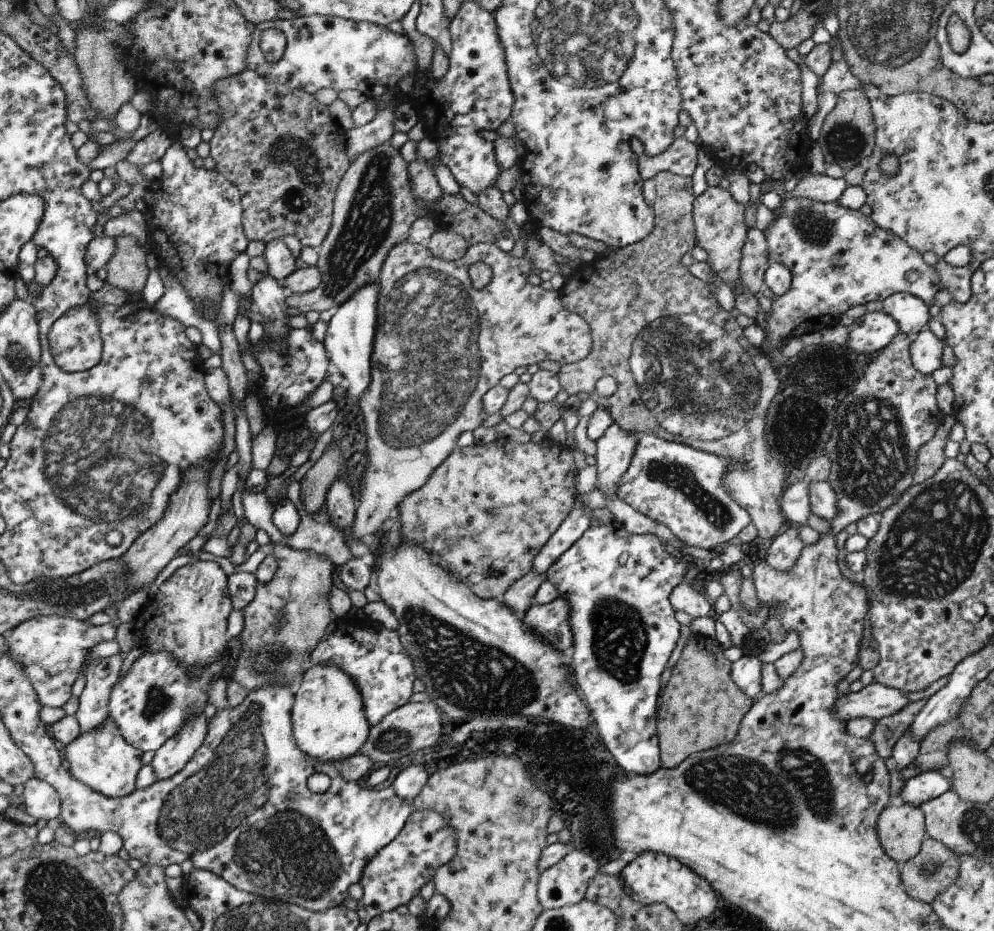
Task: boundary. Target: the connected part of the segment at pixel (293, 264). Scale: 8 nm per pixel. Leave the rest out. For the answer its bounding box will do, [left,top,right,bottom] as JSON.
[263,238,300,281]

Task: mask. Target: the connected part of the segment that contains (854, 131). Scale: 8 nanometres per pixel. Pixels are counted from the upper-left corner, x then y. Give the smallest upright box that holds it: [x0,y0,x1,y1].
[817,89,875,172]

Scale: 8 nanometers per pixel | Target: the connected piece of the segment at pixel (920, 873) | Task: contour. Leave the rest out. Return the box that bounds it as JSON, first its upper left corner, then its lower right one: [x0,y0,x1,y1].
[900,837,960,904]

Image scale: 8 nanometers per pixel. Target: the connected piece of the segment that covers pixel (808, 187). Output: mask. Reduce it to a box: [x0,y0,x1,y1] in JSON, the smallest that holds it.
[778,172,849,203]

